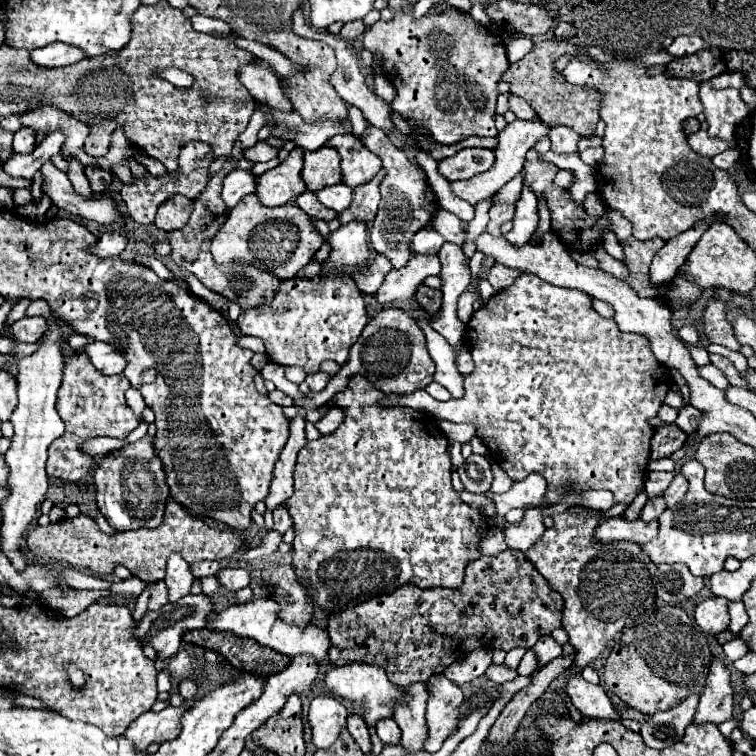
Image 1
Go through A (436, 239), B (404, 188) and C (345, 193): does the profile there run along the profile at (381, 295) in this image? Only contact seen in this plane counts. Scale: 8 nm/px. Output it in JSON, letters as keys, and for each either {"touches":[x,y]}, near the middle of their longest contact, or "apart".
{"A":{"touches":[425,254]},"B":{"touches":[405,265]},"C":"apart"}

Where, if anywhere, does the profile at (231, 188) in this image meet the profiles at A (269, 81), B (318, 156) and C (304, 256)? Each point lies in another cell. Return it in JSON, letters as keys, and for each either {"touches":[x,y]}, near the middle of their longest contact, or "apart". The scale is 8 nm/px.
{"A":"apart","B":"apart","C":{"touches":[241,199]}}

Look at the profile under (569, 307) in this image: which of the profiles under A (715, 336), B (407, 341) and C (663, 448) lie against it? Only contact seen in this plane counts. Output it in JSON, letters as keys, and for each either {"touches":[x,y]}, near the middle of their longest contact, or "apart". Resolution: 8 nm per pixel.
{"A":"apart","B":{"touches":[404,393]},"C":{"touches":[650,444]}}

